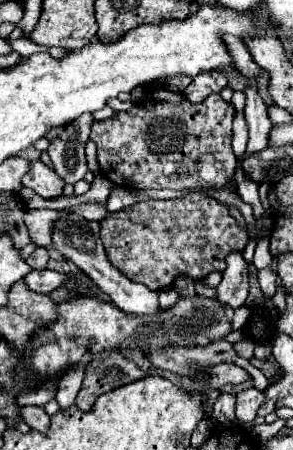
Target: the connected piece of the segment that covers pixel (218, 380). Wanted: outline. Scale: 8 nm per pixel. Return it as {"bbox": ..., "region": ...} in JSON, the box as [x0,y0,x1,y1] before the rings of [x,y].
{"bbox":[207,362,249,388],"region":[[[223,362],[223,364],[213,366],[211,370],[213,370],[213,380],[207,382],[209,388],[223,388],[225,384],[241,384],[241,382],[249,380],[249,374],[243,368],[239,368],[237,364]]]}

